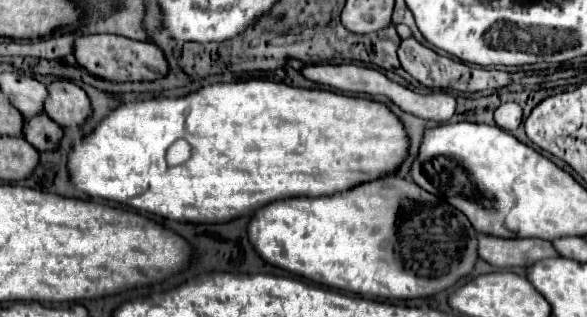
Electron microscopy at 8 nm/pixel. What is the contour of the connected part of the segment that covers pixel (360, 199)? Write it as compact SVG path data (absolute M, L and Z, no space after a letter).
M388 174L370 182L362 182L354 188L330 194L330 196L316 196L316 198L282 198L276 202L270 202L262 208L258 208L248 224L248 240L252 242L254 250L272 266L278 266L282 270L288 270L296 276L302 276L306 280L312 280L316 284L328 286L328 288L336 288L336 290L344 290L344 292L352 292L352 294L360 294L364 298L418 298L418 296L432 296L440 290L450 288L456 280L460 280L462 276L466 276L476 260L476 232L472 228L472 224L468 222L468 218L456 210L454 206L450 206L446 200L440 200L438 196L422 190L416 182L400 178L396 174Z

